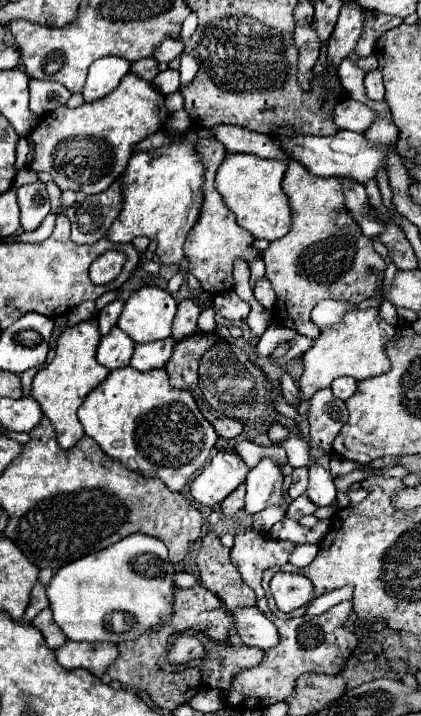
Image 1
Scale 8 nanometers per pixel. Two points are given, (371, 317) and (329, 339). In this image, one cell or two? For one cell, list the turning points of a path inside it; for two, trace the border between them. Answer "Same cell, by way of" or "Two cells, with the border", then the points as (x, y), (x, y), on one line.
Same cell, by way of (334, 339)

